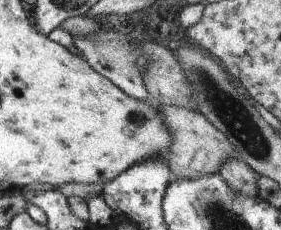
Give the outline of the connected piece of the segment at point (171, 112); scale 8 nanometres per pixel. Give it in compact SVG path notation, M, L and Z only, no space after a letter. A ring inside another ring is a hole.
M159 104L160 116L164 118L164 124L172 136L172 144L165 154L170 167L170 183L174 180L198 180L206 174L218 174L220 166L228 158L238 157L236 148L232 142L218 130L202 113L199 111L180 108L167 104Z

